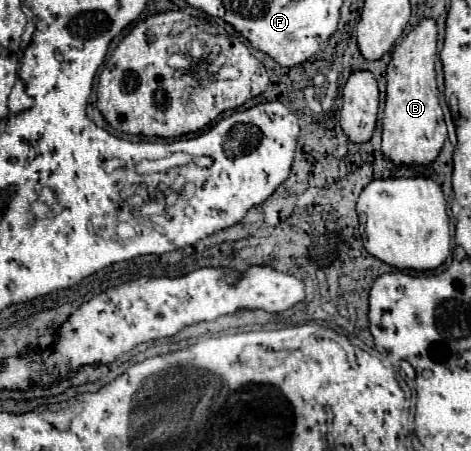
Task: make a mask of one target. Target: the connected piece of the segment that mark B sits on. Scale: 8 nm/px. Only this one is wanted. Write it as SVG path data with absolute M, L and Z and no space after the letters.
M423 19L393 51L387 65L387 103L382 114L381 151L395 165L429 165L447 139L435 81L437 23Z

